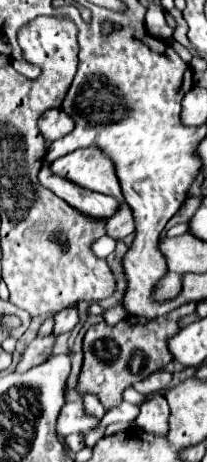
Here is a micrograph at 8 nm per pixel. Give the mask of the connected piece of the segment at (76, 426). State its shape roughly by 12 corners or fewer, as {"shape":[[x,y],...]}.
{"shape":[[83,399],[63,407],[57,433],[87,433],[99,419],[87,415]]}

